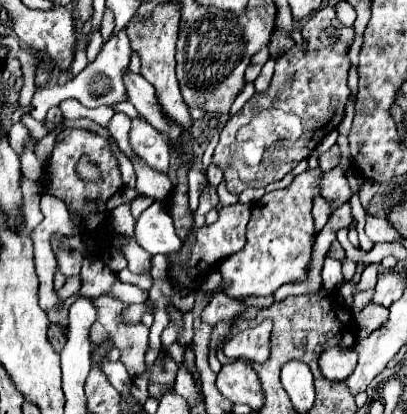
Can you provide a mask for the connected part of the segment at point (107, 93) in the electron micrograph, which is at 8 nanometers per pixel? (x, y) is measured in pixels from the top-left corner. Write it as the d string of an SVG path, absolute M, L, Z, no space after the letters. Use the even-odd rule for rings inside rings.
M119 31L117 35L111 35L111 39L103 45L101 53L97 55L97 59L93 63L89 63L73 81L69 81L67 85L49 85L47 89L39 89L35 91L33 99L31 99L31 117L33 119L45 119L45 113L49 107L59 105L63 99L77 99L81 101L85 107L99 107L99 105L117 105L121 101L127 101L127 89L123 83L125 73L129 71L129 61L131 61L131 47L129 47L129 37L125 31Z

